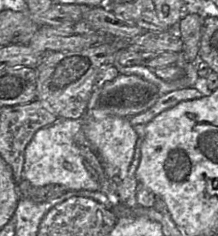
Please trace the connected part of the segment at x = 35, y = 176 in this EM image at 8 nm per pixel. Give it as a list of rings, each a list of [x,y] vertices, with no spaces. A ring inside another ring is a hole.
[[[58,119],[55,123],[37,130],[25,148],[23,178],[37,187],[60,185],[65,191],[100,191],[100,184],[87,170],[81,150],[76,144],[76,135],[82,130],[83,125],[82,119]]]

